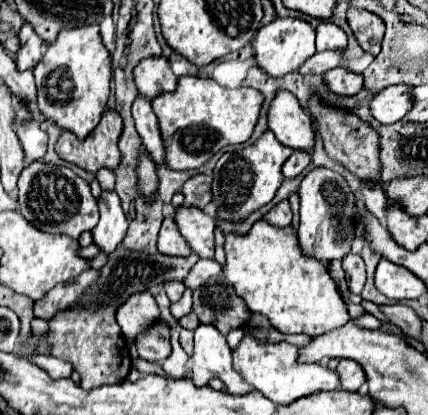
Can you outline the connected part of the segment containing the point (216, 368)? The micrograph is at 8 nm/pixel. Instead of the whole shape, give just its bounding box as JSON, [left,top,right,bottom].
[194,325,252,395]

